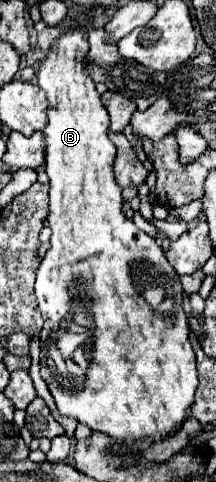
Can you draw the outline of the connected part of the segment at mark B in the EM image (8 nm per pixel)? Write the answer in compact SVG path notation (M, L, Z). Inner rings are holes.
M77 25L51 41L51 49L37 71L37 85L47 93L49 101L49 123L43 135L47 145L45 173L51 185L51 211L47 219L53 231L51 249L43 257L35 281L37 303L45 317L41 331L41 377L61 415L73 417L91 431L107 433L119 441L137 441L145 437L161 441L177 431L187 419L187 409L195 403L195 389L199 385L195 351L189 341L183 289L177 271L169 265L155 239L123 215L121 187L113 175L115 145L107 137L109 115L95 89L95 81L87 73L87 51L85 25ZM153 289L163 291L161 303L151 303L147 299L147 293ZM59 329L67 333L85 333L85 341L69 357L83 369L85 379L77 379L67 371L67 359L57 347Z

